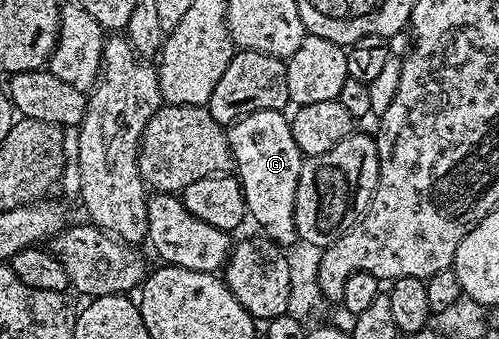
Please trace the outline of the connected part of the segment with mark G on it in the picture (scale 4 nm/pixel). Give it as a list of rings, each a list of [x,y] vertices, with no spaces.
[[[263,110],[250,112],[245,118],[240,118],[227,127],[228,146],[232,149],[235,177],[239,178],[240,186],[244,190],[244,205],[247,213],[258,220],[263,237],[269,238],[281,248],[288,248],[293,241],[297,241],[294,208],[296,207],[296,189],[298,176],[302,172],[305,155],[301,154],[298,144],[294,144],[292,123],[287,113],[279,110]]]

